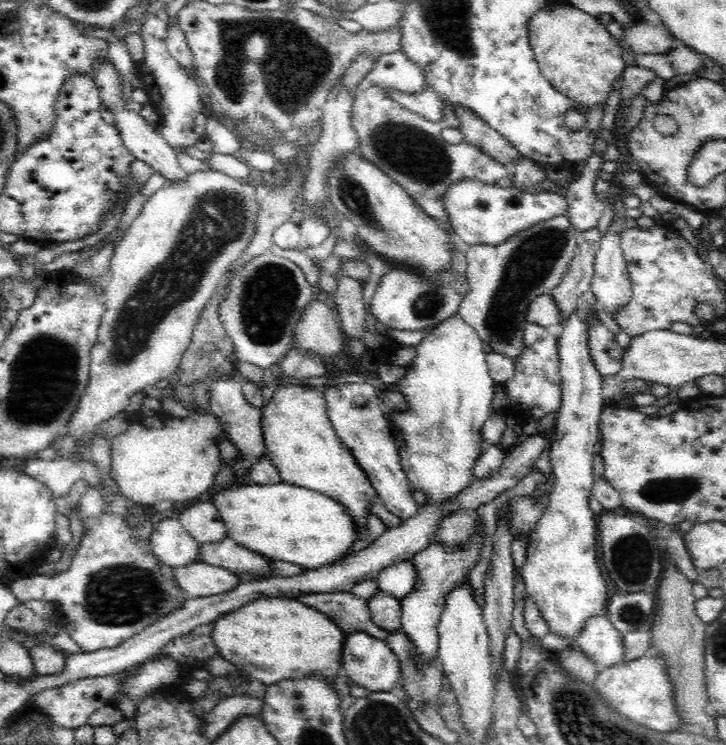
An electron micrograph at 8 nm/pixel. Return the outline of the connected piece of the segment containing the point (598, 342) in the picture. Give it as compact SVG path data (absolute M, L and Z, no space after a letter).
M594 318L594 322L590 324L588 328L588 340L589 340L589 351L593 358L596 368L600 371L602 376L614 376L616 372L620 372L620 368L623 366L623 349L614 337L614 333L601 323L597 318Z

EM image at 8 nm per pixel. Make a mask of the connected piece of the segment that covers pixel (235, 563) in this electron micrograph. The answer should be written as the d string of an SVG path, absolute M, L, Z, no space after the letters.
M224 537L216 543L206 543L204 549L199 550L200 562L213 566L220 566L233 573L257 574L271 576L271 560L240 547L232 537Z

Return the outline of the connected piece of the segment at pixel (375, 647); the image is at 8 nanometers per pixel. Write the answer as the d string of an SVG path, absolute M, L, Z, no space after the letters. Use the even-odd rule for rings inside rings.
M364 632L346 635L346 642L342 648L342 666L351 681L371 692L397 691L402 680L400 661L390 645Z

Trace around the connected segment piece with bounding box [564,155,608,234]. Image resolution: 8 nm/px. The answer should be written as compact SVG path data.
M603 155L588 157L585 169L570 183L564 196L568 203L566 215L578 234L596 228L600 216L607 209L607 198L594 192L594 183L604 162Z

